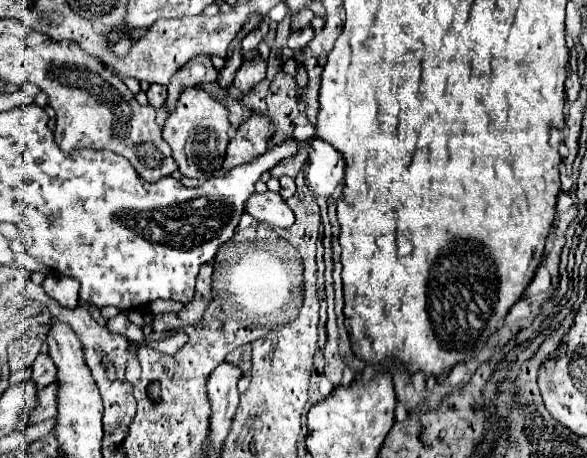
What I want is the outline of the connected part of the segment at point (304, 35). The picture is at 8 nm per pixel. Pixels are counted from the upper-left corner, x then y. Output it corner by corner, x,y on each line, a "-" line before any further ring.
305,26
305,28
301,28
301,30
291,32
291,36
289,36
289,40
287,40
287,46
289,46
291,50
301,50
301,48
307,46
307,42
309,42
313,36
315,36
315,34
313,34
313,28
311,28
311,26

